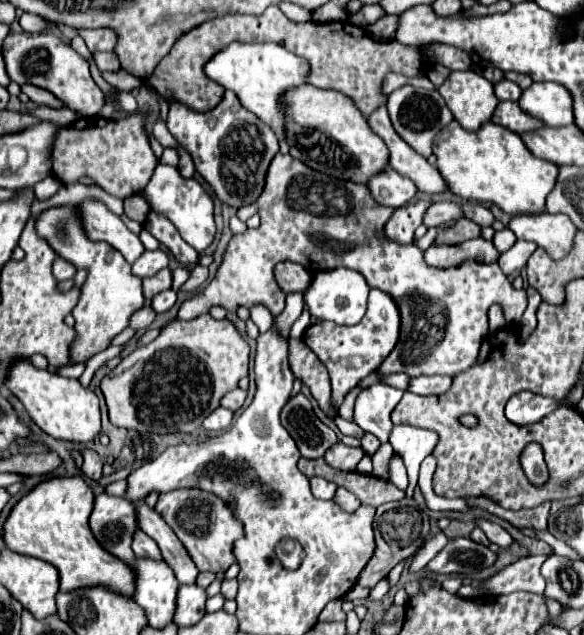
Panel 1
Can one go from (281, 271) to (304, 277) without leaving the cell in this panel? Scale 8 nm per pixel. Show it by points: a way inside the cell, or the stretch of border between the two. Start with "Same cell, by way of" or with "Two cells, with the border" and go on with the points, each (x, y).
Same cell, by way of (292, 275)

